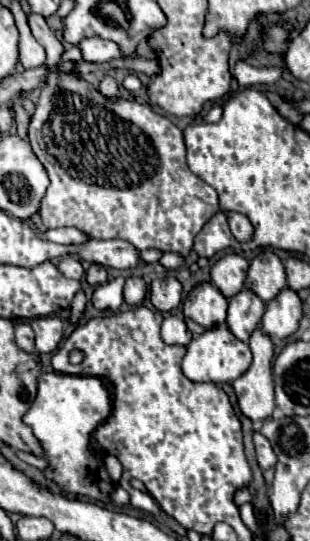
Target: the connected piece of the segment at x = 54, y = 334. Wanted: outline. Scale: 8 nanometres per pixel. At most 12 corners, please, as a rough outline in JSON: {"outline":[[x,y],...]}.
{"outline":[[58,316],[34,318],[36,350],[58,348],[64,324]]}

